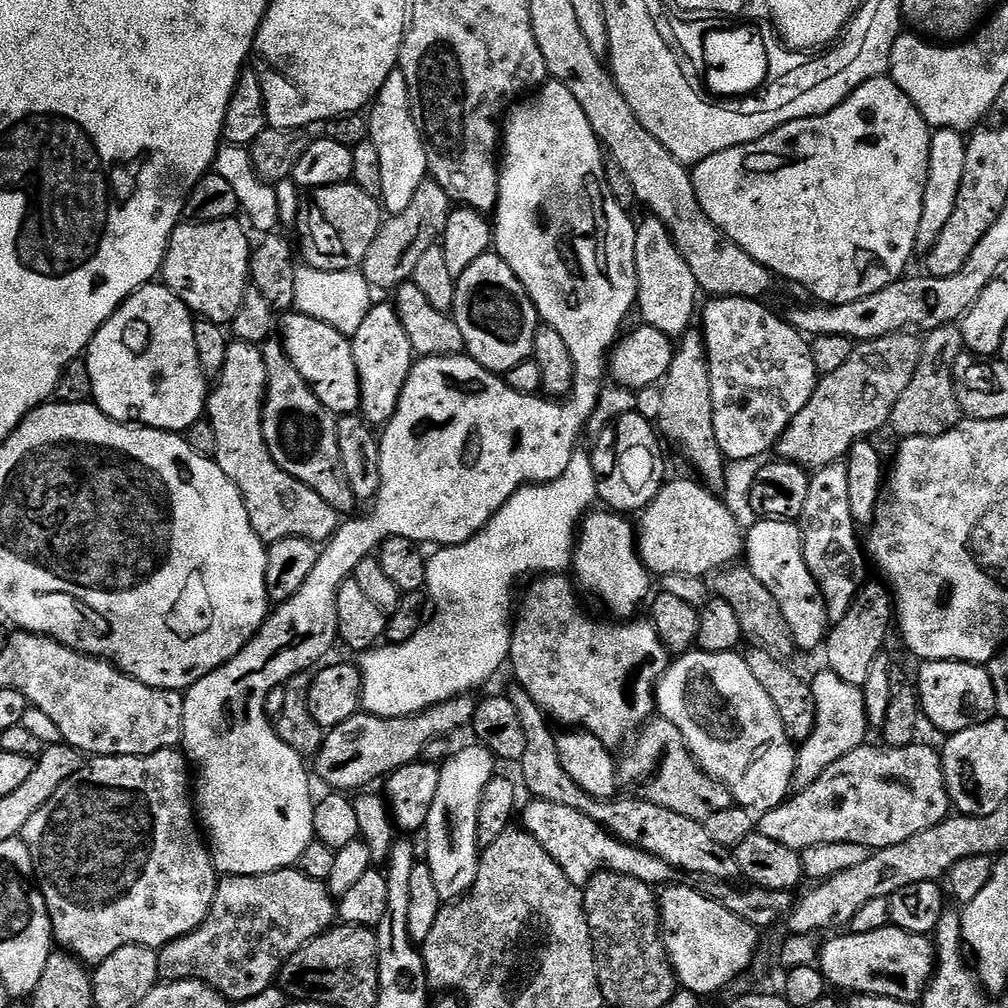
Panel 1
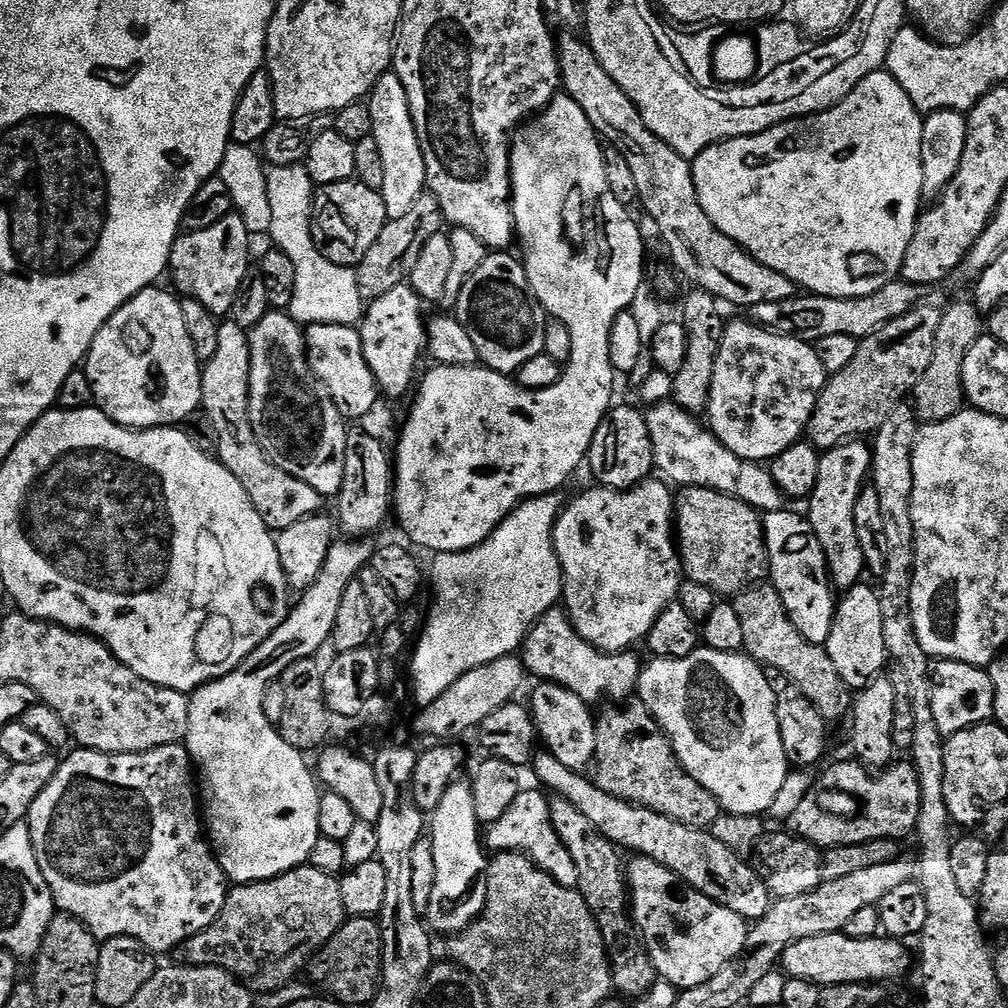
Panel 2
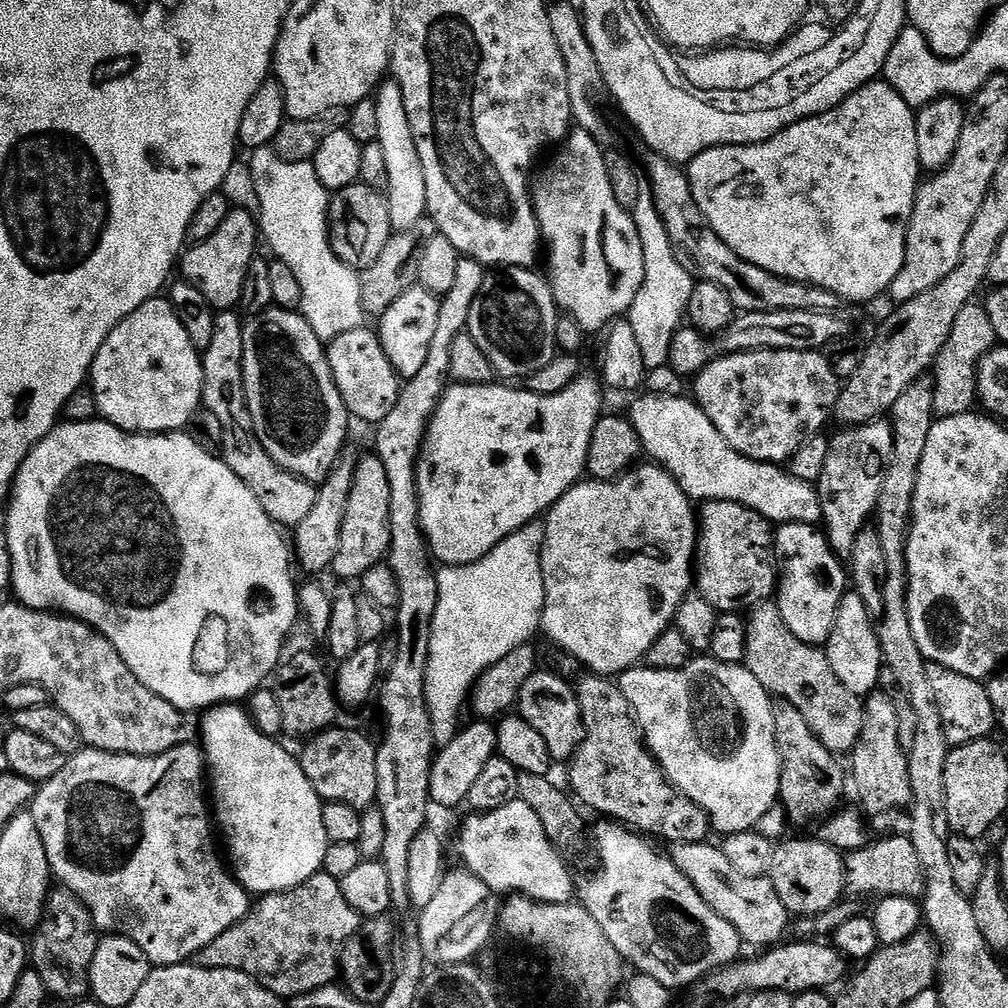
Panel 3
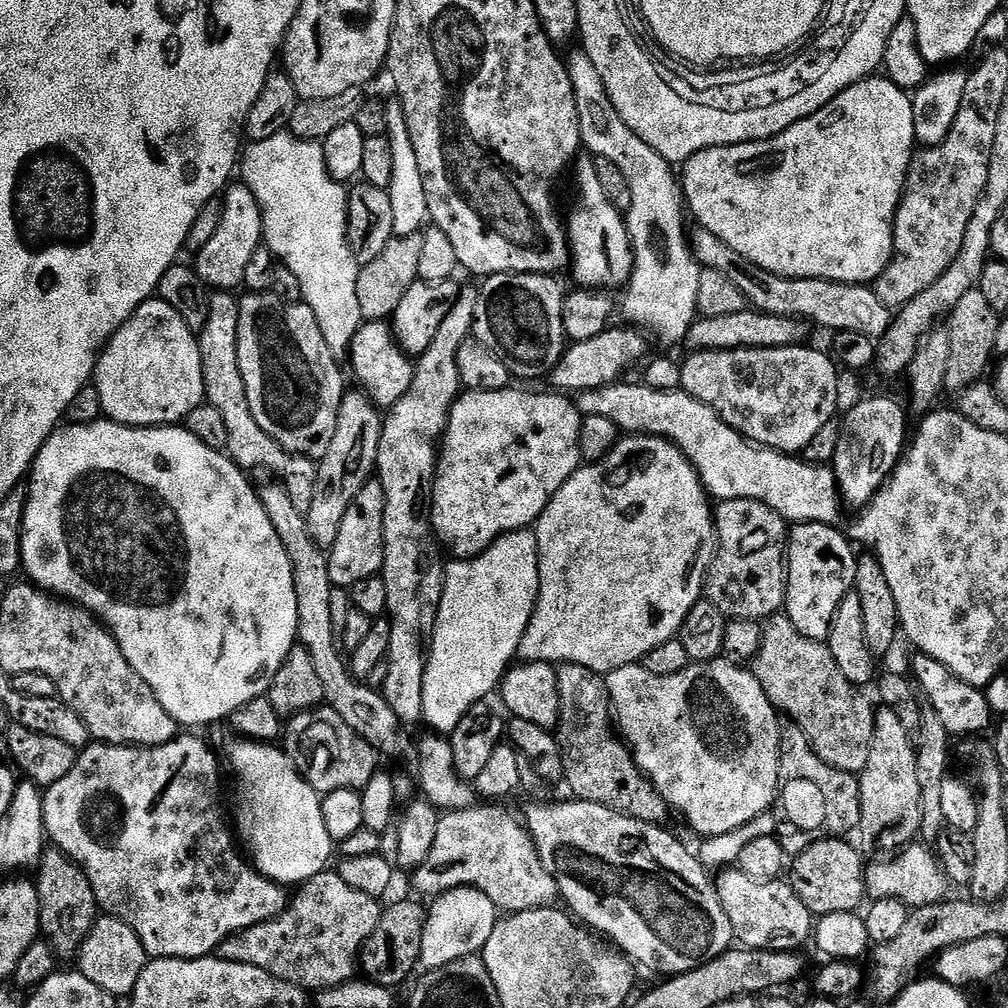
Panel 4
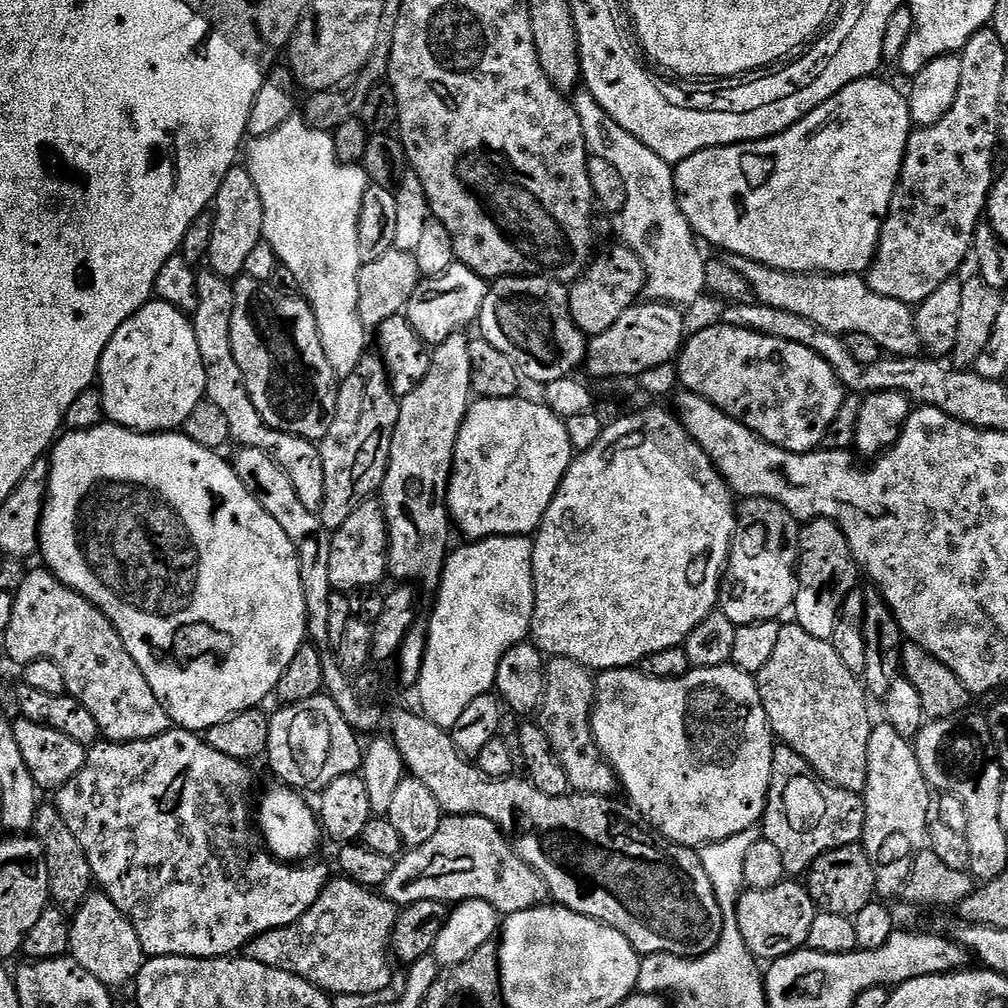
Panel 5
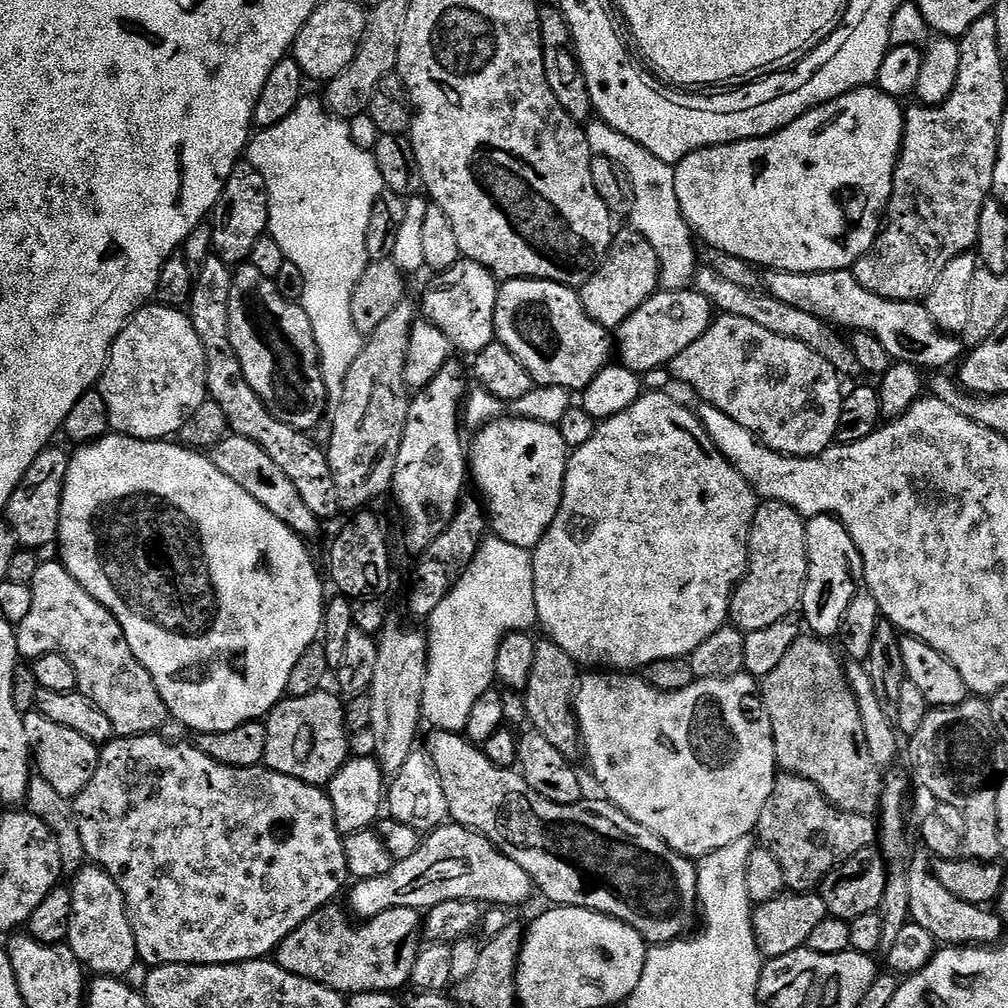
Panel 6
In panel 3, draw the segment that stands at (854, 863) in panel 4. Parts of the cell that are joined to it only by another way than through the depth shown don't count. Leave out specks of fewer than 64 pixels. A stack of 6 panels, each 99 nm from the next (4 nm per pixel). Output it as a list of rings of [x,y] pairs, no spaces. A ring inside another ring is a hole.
[[[819,839],[788,840],[777,843],[768,861],[767,879],[771,880],[778,898],[793,916],[815,918],[841,903],[846,892],[846,873],[841,849],[832,848]]]

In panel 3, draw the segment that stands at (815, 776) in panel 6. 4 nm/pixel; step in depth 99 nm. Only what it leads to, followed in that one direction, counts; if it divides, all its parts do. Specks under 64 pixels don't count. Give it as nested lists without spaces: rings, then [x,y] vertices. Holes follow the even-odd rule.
[[[760,606],[749,616],[752,617],[746,620],[747,671],[754,674],[765,692],[773,697],[781,696],[783,703],[799,710],[826,750],[833,754],[851,753],[862,732],[864,700],[847,692],[836,681],[823,647],[804,644],[790,634],[790,626],[786,626],[779,607]]]

